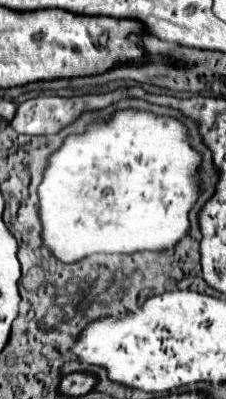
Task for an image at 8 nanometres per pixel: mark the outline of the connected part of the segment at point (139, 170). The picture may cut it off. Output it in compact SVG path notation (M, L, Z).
M127 108L127 110L117 110L113 112L105 122L91 122L89 130L81 136L69 136L63 140L63 146L49 156L43 182L39 186L39 220L41 220L41 246L51 252L53 258L59 262L73 264L77 260L83 260L85 256L91 254L133 254L133 252L159 252L165 248L173 248L183 236L189 234L189 212L193 210L197 198L203 194L203 188L199 186L199 170L201 170L201 152L197 152L189 144L189 128L185 122L179 122L173 116L155 116L153 112L147 110L137 110L137 108Z

